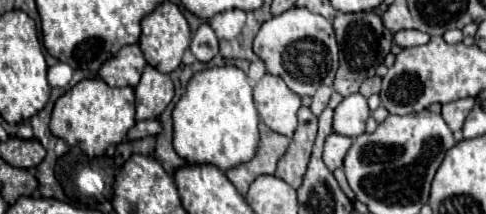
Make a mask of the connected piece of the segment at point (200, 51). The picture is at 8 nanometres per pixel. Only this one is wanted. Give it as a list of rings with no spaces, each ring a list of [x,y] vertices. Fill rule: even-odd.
[[[203,23],[203,25],[195,31],[195,35],[193,35],[193,39],[191,39],[191,53],[193,53],[195,59],[201,61],[201,63],[209,63],[209,61],[219,53],[217,37],[215,37],[213,29],[211,29],[207,23]]]

